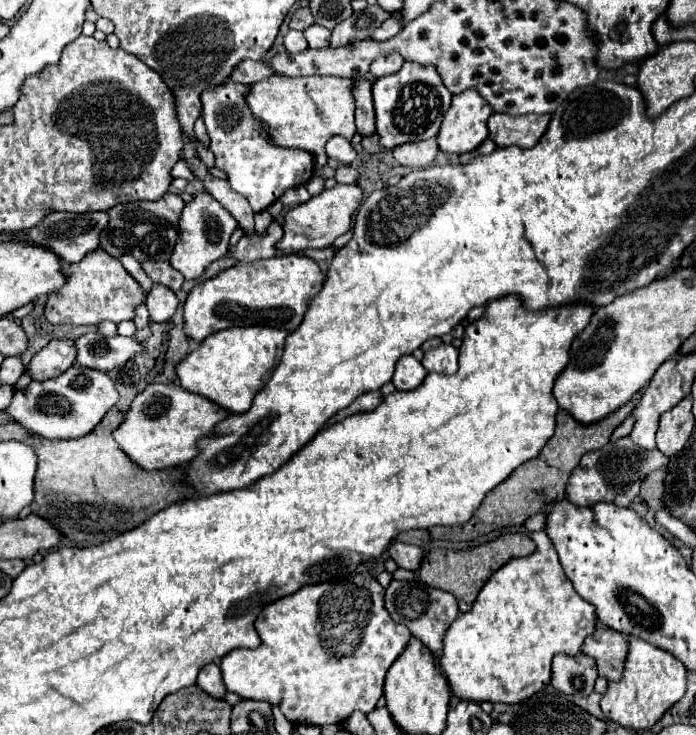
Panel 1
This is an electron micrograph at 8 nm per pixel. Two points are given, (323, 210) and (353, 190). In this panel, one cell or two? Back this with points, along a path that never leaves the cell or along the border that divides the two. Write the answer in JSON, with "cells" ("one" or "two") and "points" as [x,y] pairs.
{"cells":"one","points":[[321,206],[335,195]]}

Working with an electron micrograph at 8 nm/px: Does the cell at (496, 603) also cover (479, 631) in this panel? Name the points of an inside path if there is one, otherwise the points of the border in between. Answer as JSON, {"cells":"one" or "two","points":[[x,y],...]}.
{"cells":"one","points":[[483,617]]}

